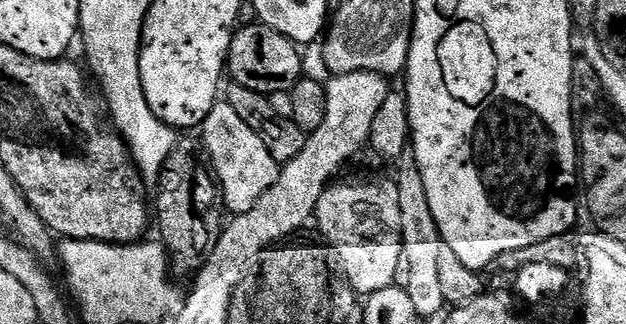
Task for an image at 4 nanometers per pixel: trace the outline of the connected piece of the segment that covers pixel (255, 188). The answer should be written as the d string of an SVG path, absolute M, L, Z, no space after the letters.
M217 102L213 110L205 118L201 126L203 132L203 144L211 155L211 164L219 175L219 184L223 187L223 200L231 214L248 212L257 206L257 202L277 182L281 165L265 150L265 142L249 126L245 126L244 120L237 115L237 110L226 102Z

